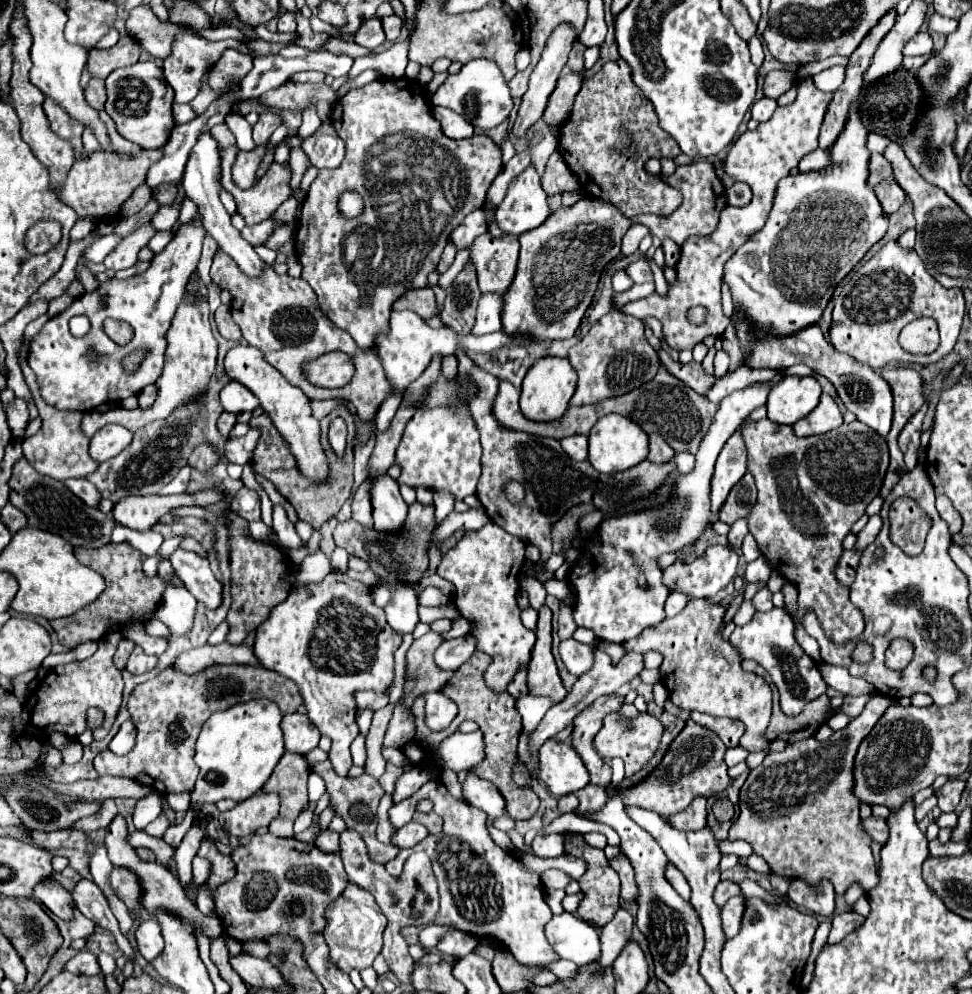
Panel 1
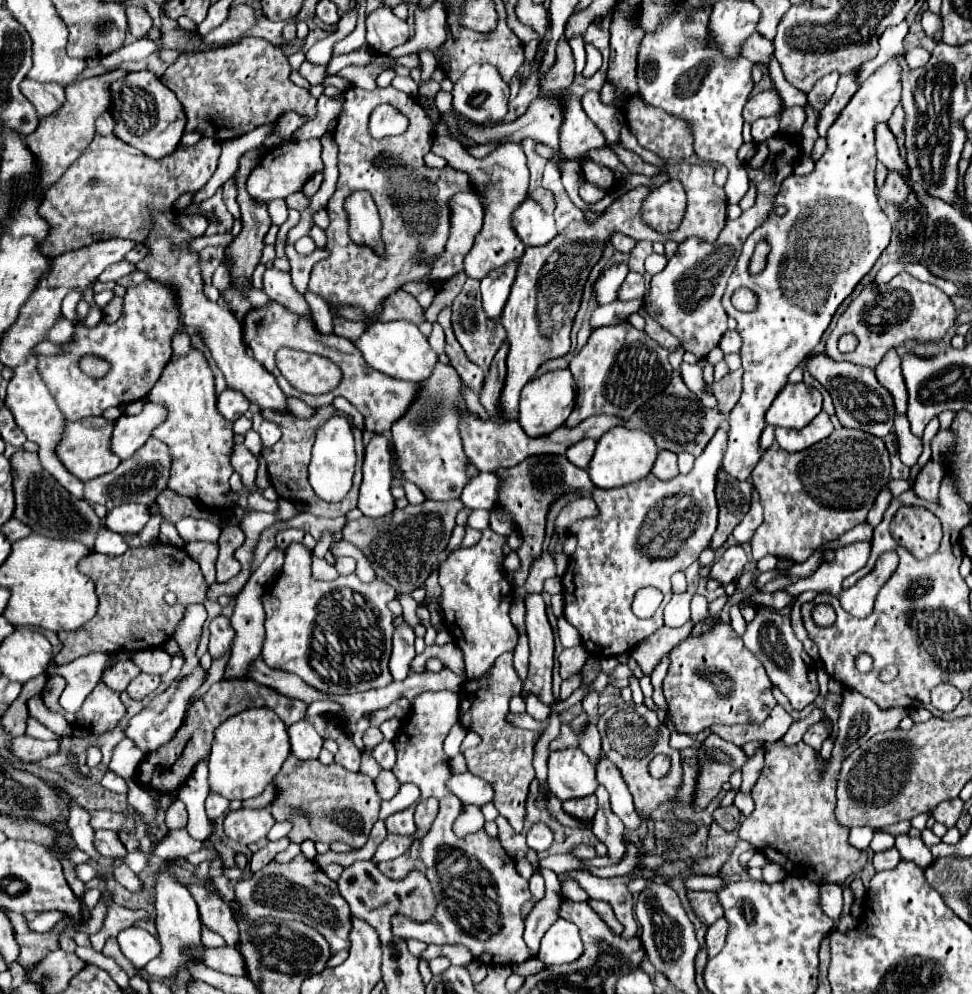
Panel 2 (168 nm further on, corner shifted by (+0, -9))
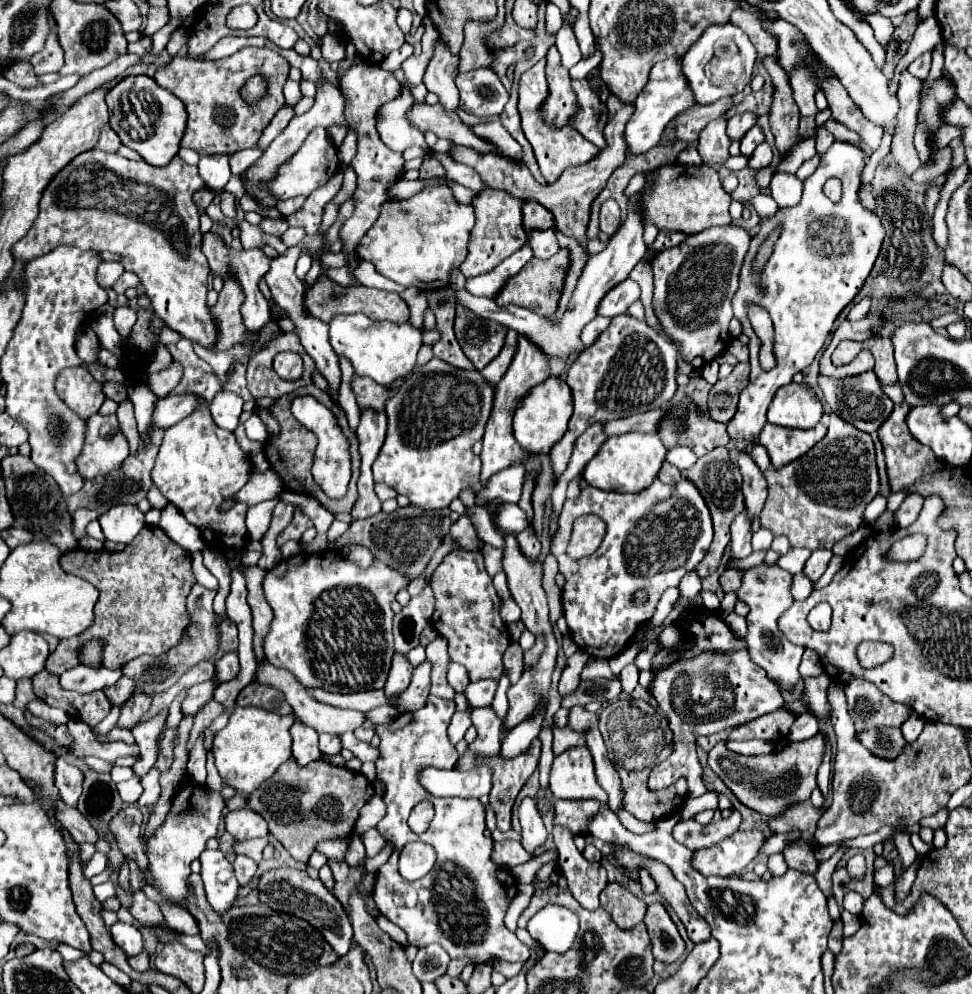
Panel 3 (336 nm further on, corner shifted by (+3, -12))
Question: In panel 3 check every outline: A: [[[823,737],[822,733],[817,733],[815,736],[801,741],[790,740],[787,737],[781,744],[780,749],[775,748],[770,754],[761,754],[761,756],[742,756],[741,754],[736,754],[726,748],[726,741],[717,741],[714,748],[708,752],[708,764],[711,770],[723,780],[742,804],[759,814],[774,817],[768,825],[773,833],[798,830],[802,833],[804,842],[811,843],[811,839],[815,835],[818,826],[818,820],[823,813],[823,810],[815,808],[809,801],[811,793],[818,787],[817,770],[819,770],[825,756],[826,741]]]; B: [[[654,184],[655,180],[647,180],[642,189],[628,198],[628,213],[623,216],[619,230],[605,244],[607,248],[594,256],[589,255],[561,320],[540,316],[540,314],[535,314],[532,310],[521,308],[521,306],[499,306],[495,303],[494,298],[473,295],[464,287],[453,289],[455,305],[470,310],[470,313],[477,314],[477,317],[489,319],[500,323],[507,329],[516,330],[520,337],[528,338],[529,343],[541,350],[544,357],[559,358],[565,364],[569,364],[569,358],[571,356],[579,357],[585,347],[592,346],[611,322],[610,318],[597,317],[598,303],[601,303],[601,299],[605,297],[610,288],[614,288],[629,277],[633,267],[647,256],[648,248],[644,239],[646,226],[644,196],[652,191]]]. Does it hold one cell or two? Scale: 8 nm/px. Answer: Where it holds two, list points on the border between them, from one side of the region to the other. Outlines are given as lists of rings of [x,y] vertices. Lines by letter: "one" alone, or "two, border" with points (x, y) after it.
A: two, border (808, 801), (805, 800), (791, 805), (774, 817)
B: two, border (596, 317), (580, 332), (580, 339), (585, 346)

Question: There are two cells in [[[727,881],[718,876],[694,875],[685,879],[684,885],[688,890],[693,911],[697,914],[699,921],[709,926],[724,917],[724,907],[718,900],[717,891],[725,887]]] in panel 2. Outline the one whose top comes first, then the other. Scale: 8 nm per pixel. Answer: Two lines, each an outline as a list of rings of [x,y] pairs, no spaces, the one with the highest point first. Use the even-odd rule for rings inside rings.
[[[694,875],[694,877],[690,877],[685,879],[684,885],[687,890],[692,891],[710,891],[717,892],[725,887],[727,881],[718,878],[718,876],[709,876],[709,875]]]
[[[688,890],[687,893],[693,911],[704,925],[712,925],[724,917],[724,907],[718,900],[717,892]]]

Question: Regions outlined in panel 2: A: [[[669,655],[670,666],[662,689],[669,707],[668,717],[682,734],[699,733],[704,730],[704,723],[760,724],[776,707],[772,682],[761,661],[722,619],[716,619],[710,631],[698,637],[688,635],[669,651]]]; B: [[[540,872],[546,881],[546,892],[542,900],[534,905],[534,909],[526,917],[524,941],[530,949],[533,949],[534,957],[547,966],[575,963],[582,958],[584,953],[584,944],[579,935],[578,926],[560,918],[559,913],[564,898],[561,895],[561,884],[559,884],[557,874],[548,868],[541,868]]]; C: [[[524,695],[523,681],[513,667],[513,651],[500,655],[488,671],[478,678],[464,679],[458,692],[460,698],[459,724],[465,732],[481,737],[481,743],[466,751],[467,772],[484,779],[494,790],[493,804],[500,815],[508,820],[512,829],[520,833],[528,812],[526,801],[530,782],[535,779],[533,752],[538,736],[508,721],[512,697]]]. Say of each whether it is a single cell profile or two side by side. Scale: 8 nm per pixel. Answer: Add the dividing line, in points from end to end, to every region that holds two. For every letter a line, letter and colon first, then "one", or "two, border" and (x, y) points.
A: one
B: two, border (559, 918), (541, 936), (536, 957)
C: one

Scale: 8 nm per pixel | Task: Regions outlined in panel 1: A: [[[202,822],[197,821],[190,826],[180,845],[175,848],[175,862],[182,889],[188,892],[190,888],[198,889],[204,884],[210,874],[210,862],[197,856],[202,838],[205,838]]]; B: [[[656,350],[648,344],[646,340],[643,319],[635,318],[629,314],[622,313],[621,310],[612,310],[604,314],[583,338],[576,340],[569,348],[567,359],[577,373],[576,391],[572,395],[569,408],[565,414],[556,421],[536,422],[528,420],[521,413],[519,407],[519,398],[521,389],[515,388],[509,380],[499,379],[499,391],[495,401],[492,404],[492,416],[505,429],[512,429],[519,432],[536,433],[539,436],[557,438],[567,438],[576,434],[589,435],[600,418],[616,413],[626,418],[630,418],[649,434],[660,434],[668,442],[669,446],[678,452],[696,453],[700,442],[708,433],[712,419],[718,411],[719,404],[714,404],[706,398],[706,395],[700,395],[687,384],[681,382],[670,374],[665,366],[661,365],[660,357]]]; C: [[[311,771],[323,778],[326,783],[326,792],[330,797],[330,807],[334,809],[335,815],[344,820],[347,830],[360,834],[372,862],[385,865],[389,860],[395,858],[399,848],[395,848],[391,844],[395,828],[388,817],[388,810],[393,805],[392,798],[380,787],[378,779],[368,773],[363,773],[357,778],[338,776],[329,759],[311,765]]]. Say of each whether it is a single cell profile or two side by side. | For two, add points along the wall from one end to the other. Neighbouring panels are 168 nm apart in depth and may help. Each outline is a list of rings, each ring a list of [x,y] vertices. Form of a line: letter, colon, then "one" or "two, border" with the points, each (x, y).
A: two, border (196, 856), (191, 861), (192, 877), (190, 885), (192, 887)
B: two, border (661, 365), (653, 378), (626, 393), (607, 397), (595, 403), (569, 405)
C: two, border (385, 793), (380, 798), (376, 808), (375, 835), (378, 840), (390, 843)

